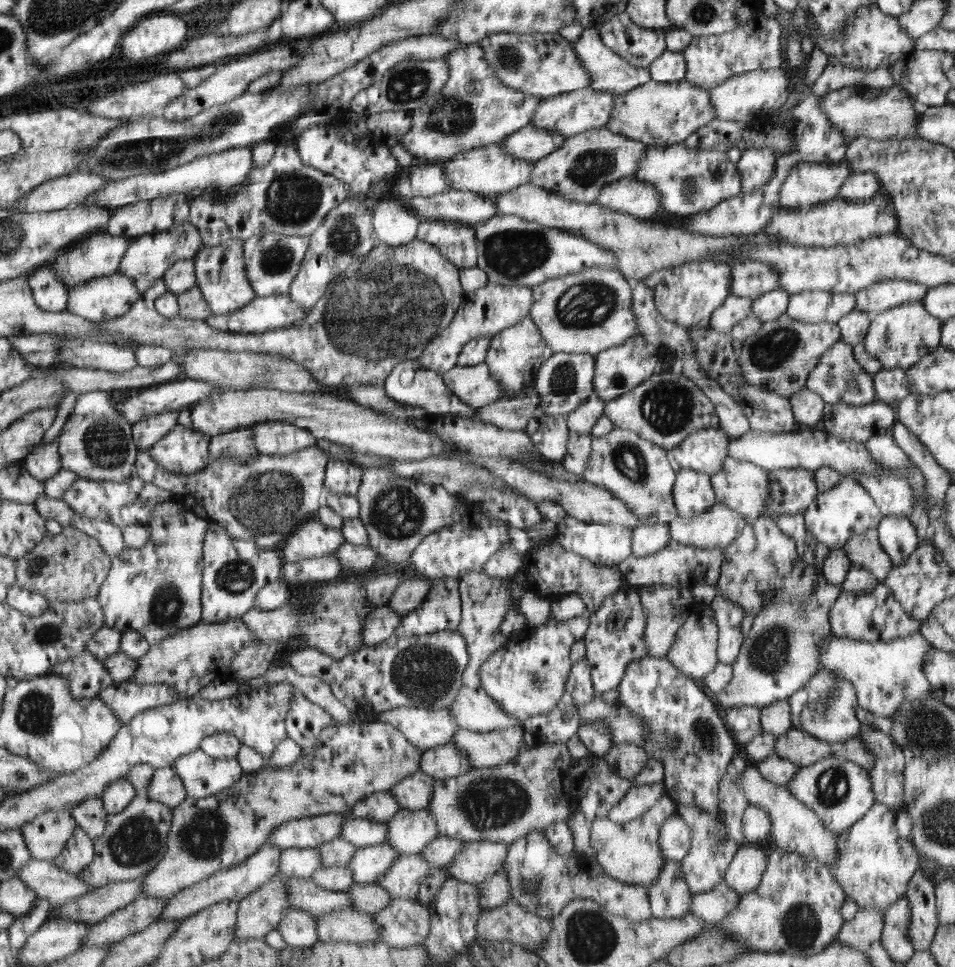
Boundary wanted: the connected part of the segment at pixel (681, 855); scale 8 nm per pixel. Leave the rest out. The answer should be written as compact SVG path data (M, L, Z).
M673 814L663 824L659 836L659 848L667 860L680 863L691 851L694 830L682 817Z

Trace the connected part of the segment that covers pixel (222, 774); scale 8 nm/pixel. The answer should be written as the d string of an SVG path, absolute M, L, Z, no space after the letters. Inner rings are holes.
M201 749L191 754L180 756L172 765L180 781L183 782L186 796L192 799L204 799L232 787L243 777L242 766L235 759L216 759L208 756Z

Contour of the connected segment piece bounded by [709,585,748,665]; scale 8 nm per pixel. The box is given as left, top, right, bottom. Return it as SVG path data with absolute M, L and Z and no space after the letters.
M717 585L715 588L716 596L709 606L719 623L719 662L733 665L747 639L744 636L744 620L748 620L748 612L740 604L722 596Z

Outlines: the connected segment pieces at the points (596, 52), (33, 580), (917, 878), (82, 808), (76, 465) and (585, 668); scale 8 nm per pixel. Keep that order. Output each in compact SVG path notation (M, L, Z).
M595 28L583 29L582 35L573 45L576 54L584 62L584 68L588 68L588 72L592 74L592 83L590 83L589 87L596 90L596 92L612 92L619 96L641 84L647 83L651 79L647 67L632 66L628 61L622 59L620 55L604 45L598 30Z
M73 526L64 527L59 534L50 534L28 551L21 559L15 560L18 574L14 586L40 593L52 601L80 601L92 599L100 592L111 570L113 558L96 542L95 537Z
M920 868L914 873L905 892L910 904L912 922L908 936L915 951L929 950L939 927L937 916L935 885L922 874Z
M101 798L84 799L84 802L76 803L70 811L78 826L82 827L93 841L103 838L107 832L108 814Z
M107 391L78 394L74 408L56 439L63 469L76 472L82 478L97 481L122 482L130 478L136 460L131 426L126 417L118 412Z
M586 658L572 663L566 690L571 694L575 707L583 706L597 696L595 685L592 684L591 665Z

